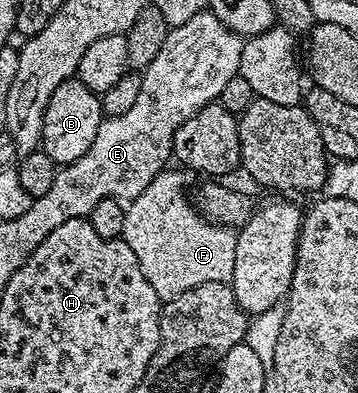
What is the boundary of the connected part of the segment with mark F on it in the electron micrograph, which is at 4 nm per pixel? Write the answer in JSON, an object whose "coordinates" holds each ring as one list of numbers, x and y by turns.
{"coordinates":[[163,170,148,182,146,189,129,201,124,218,121,239,132,246,132,254,144,270,144,278,152,282,159,300,171,300,192,286,204,286,204,282,233,281,236,266,237,231,225,224,211,224,199,214,193,203,186,201,182,189,181,171]]}

